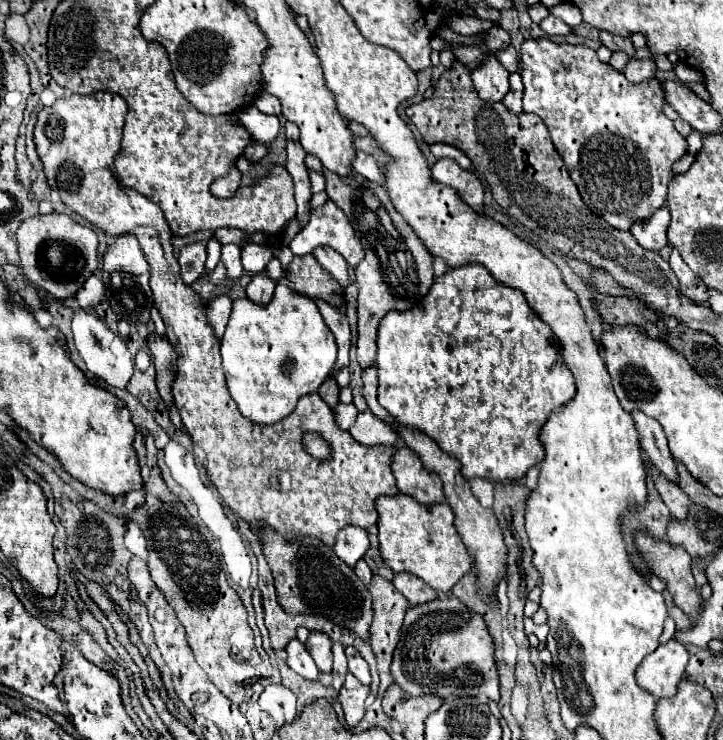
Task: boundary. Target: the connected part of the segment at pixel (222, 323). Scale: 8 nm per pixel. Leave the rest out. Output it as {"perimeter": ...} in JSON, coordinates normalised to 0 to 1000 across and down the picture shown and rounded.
{"perimeter":[[[313,397],[293,403],[285,414],[288,438],[293,441],[299,459],[304,459],[310,446],[313,446],[313,438],[315,438],[315,430],[318,430],[318,416],[321,416],[321,405]]]}

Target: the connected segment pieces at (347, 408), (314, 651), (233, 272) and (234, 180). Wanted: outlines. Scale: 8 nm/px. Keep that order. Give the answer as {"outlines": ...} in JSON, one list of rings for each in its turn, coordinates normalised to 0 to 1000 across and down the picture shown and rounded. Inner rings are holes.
{"outlines":[[[[467,543],[465,551],[462,551],[462,570],[465,570],[467,578],[481,581],[490,573],[492,559],[495,559],[495,554],[492,554],[490,546],[473,546],[473,543]]],[[[429,854],[423,865],[423,876],[434,886],[434,895],[443,903],[443,908],[459,905],[459,878],[456,878],[459,865],[454,859],[448,859],[445,854]]],[[[325,330],[307,332],[306,353],[314,364],[314,373],[318,378],[329,378],[337,365],[333,357],[333,336]]],[[[324,222],[318,230],[321,230],[321,232],[315,232],[315,238],[299,241],[299,243],[293,246],[293,259],[296,259],[296,265],[318,268],[318,265],[324,265],[324,259],[329,257],[332,243],[335,243],[335,235],[332,235],[332,230],[329,230],[326,222]]]]}

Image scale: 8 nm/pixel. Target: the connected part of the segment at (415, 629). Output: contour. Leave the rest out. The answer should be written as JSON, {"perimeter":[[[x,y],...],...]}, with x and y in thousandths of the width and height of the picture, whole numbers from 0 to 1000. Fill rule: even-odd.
{"perimeter":[[[609,805],[592,816],[567,819],[553,851],[553,868],[542,892],[545,922],[567,941],[672,941],[689,949],[689,914],[683,870],[664,830],[625,805]]]}

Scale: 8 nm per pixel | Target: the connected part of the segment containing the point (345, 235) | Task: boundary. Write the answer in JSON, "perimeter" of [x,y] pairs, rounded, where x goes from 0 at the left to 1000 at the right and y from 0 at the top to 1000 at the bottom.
{"perimeter":[[[451,270],[445,278],[434,281],[426,305],[420,305],[401,327],[401,338],[411,346],[429,343],[437,332],[459,332],[490,361],[505,346],[490,308],[459,270]]]}

